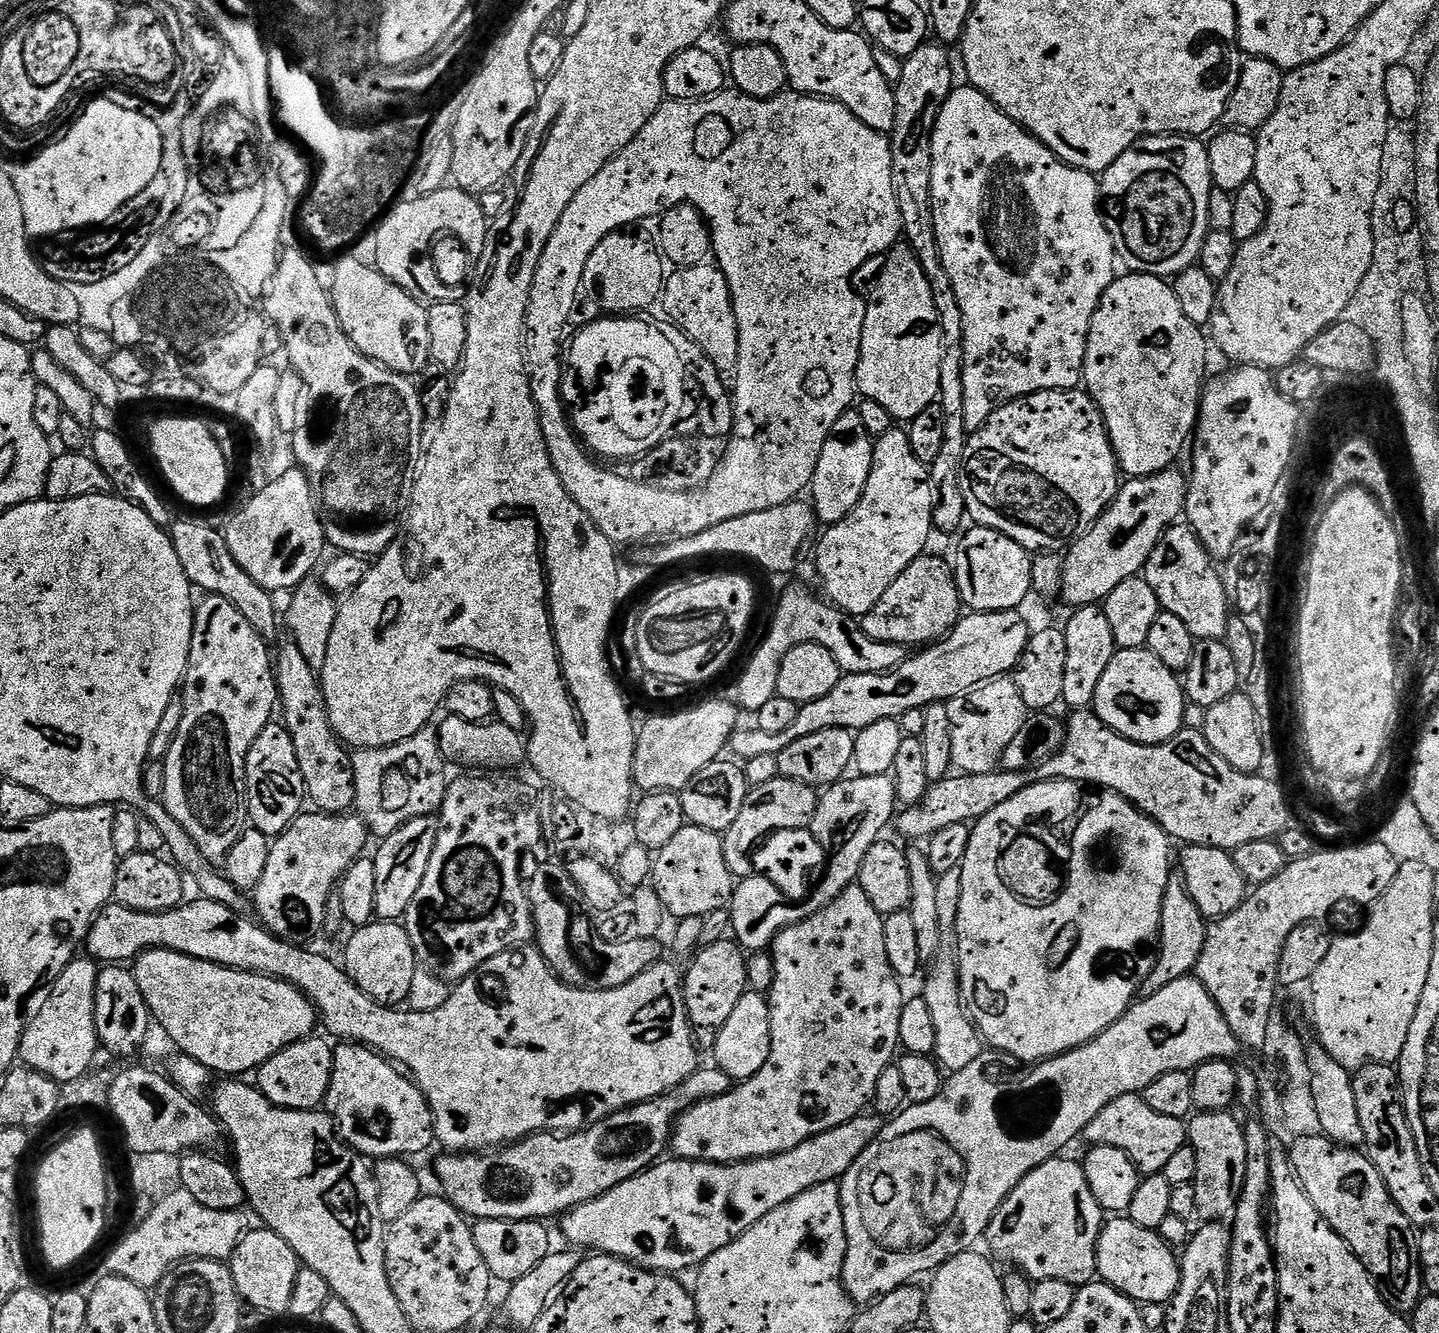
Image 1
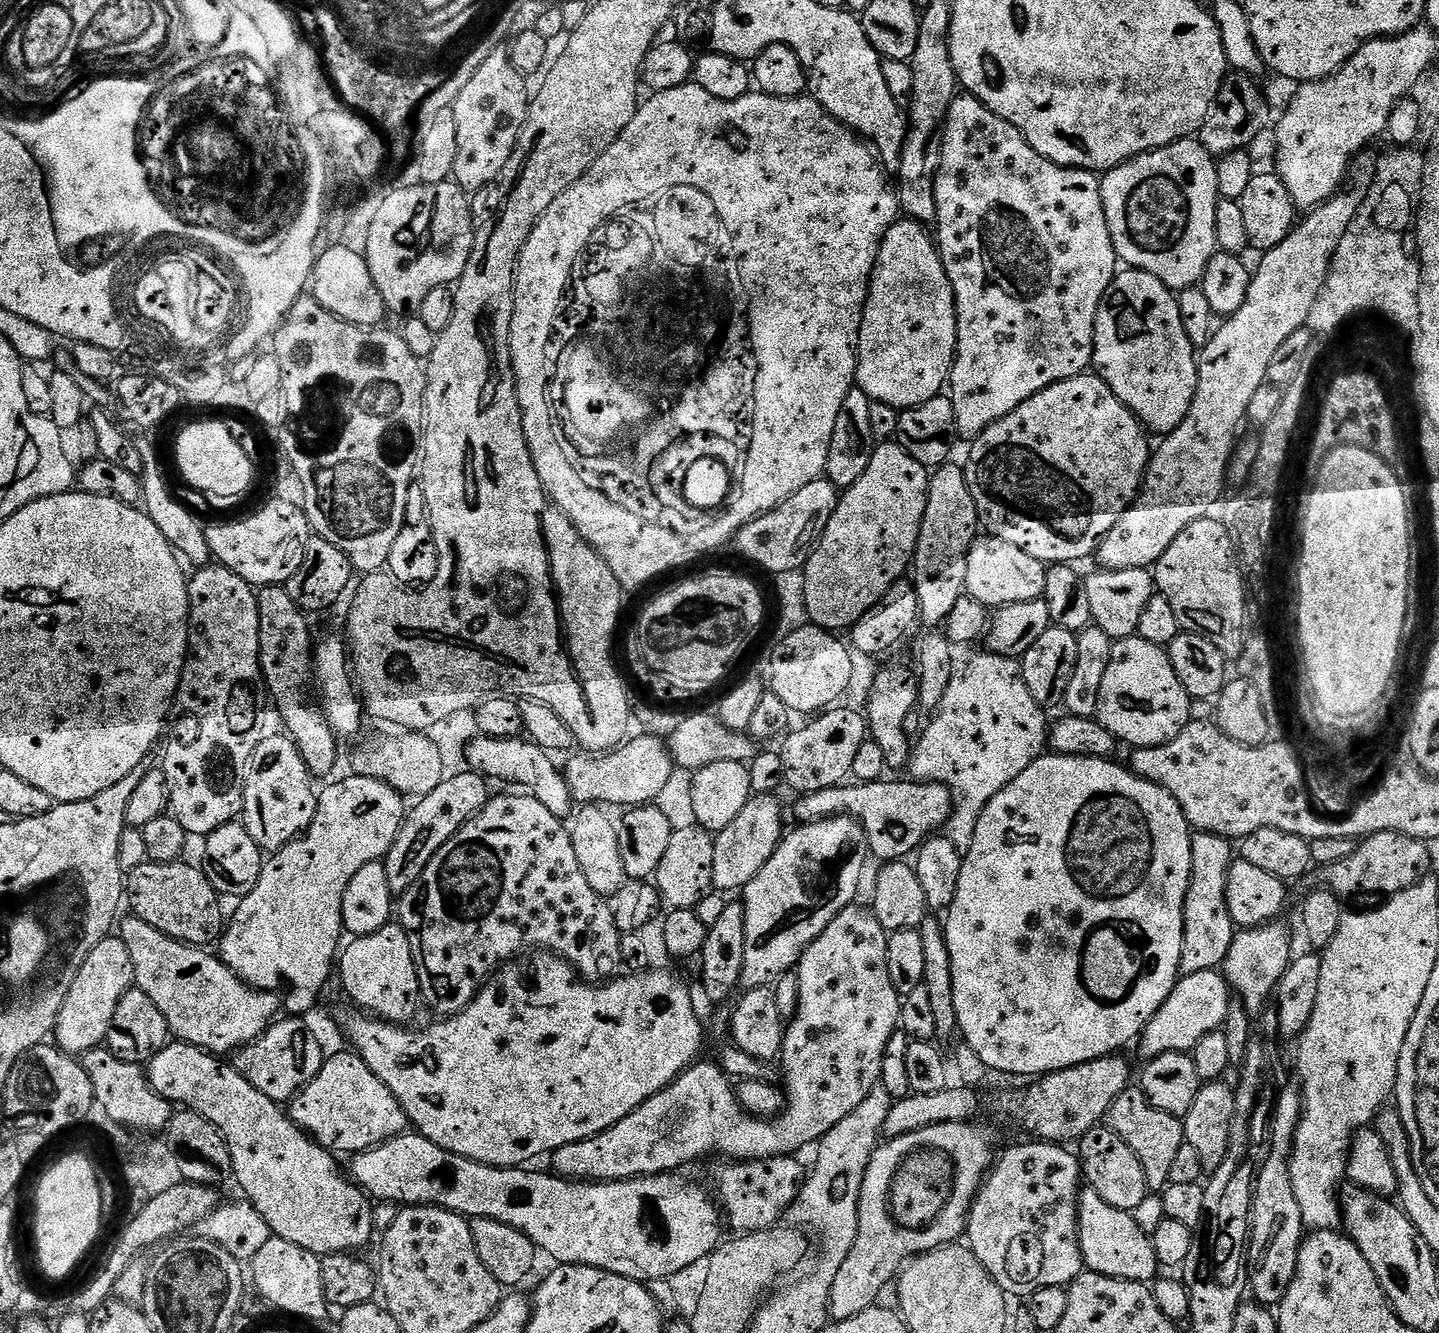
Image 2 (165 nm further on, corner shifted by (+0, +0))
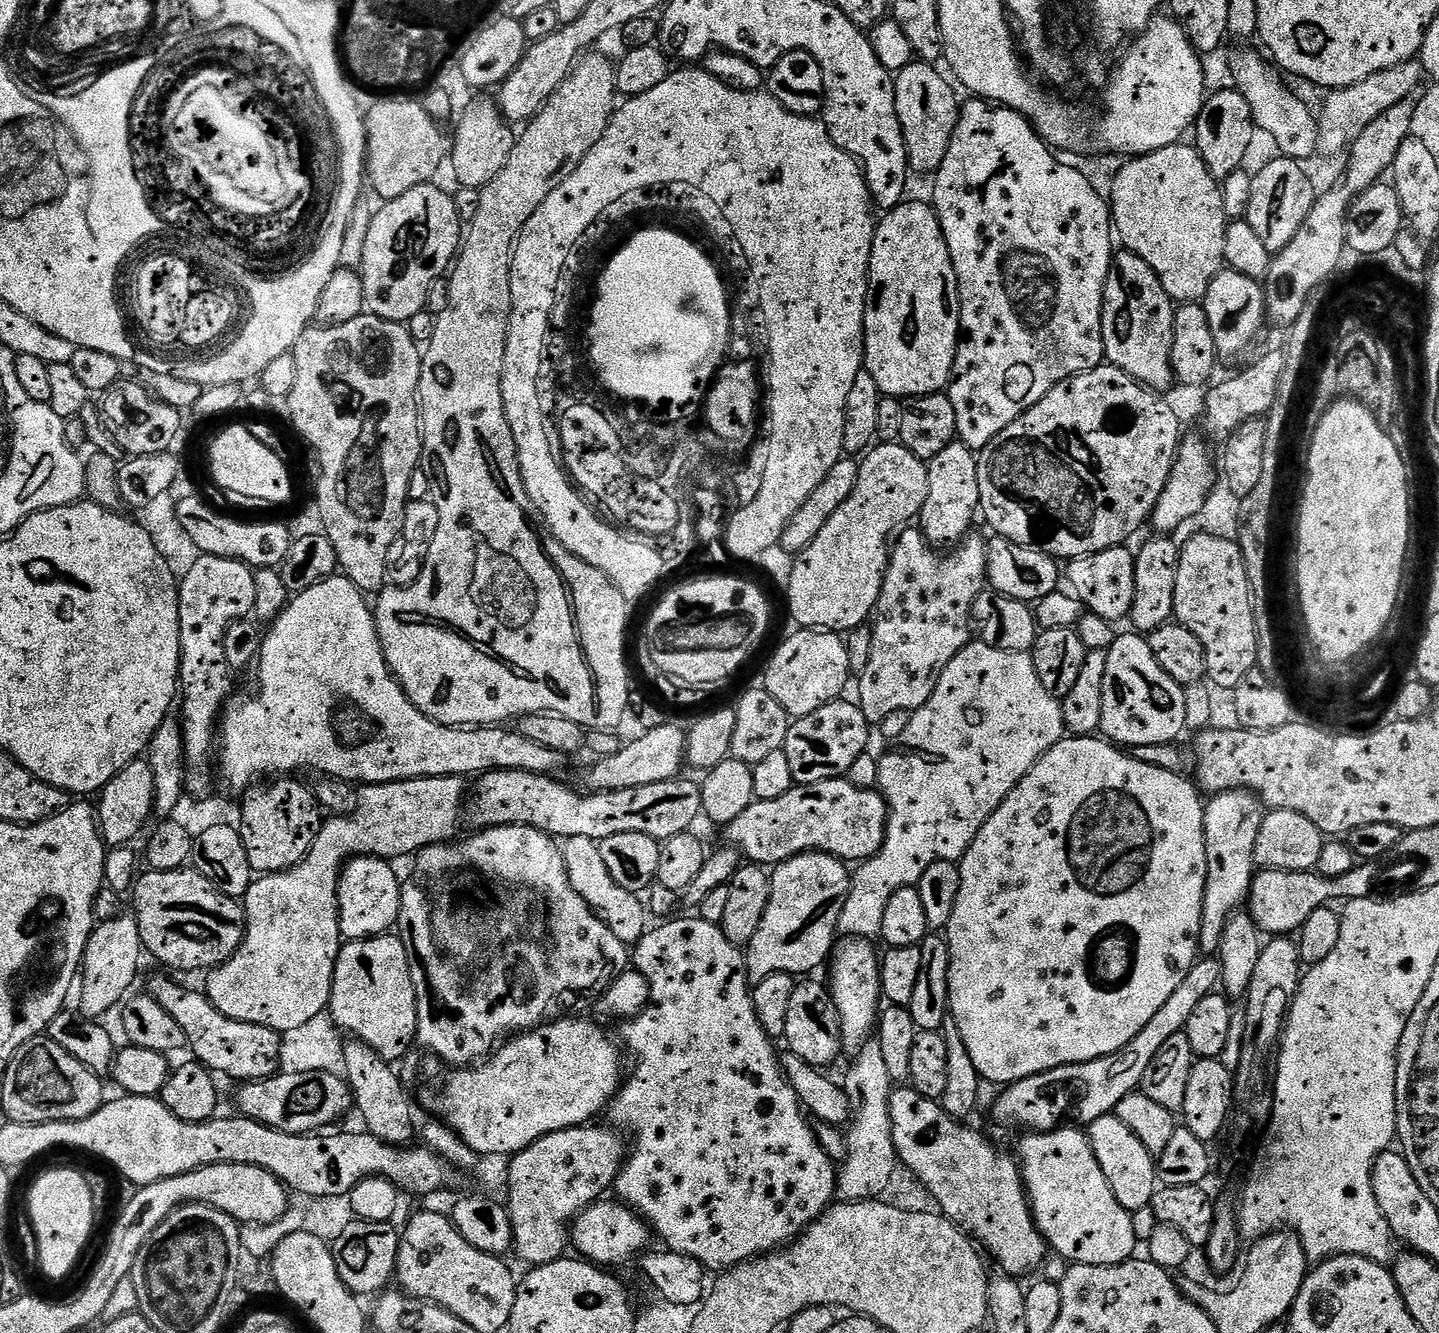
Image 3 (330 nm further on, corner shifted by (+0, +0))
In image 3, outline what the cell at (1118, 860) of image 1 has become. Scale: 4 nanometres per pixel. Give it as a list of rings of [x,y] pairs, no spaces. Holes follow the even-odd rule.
[[[1068,736],[1054,745],[1046,755],[1032,767],[1030,774],[1010,790],[1010,794],[990,814],[986,826],[978,830],[972,845],[966,850],[964,857],[958,861],[960,873],[962,874],[962,890],[958,890],[958,902],[954,902],[954,914],[950,914],[950,922],[946,929],[946,939],[950,950],[950,998],[948,999],[948,1010],[950,1019],[958,1026],[958,1034],[962,1034],[962,1042],[966,1042],[966,1050],[970,1059],[974,1061],[974,1070],[978,1070],[981,1079],[989,1079],[1001,1086],[1007,1086],[1018,1082],[1022,1078],[1030,1078],[1034,1074],[1042,1074],[1046,1070],[1054,1070],[1058,1066],[1077,1064],[1078,1062],[1090,1062],[1094,1058],[1102,1058],[1106,1054],[1114,1054],[1135,1038],[1142,1026],[1158,1014],[1158,1010],[1168,1001],[1170,994],[1178,990],[1182,978],[1194,967],[1200,952],[1200,927],[1202,926],[1202,898],[1206,886],[1206,838],[1204,837],[1204,806],[1205,801],[1200,800],[1201,793],[1197,785],[1191,779],[1187,780],[1179,771],[1171,772],[1166,769],[1159,769],[1158,766],[1147,765],[1146,762],[1136,761],[1123,747],[1117,746],[1103,738],[1096,736]]]

